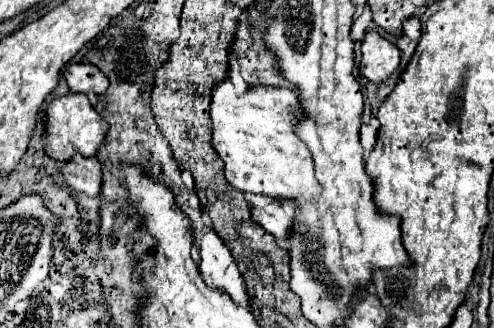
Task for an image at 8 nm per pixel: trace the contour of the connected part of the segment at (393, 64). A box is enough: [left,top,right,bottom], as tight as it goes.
[360,30,400,84]

